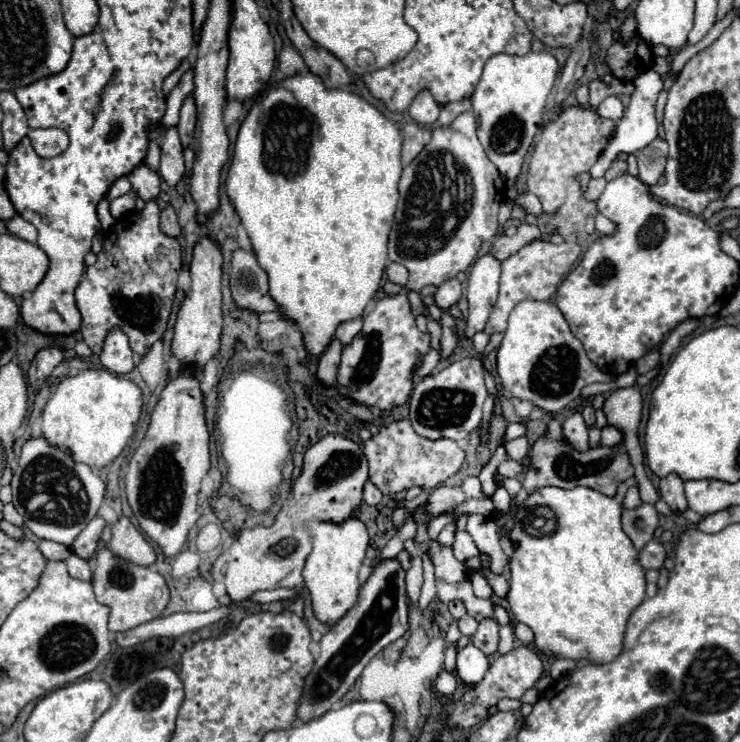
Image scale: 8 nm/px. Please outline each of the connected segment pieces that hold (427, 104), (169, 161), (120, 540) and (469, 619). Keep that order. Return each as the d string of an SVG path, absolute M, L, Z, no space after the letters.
M420 91L420 95L416 95L416 99L412 101L408 113L420 125L434 125L440 113L440 105L432 99L428 91Z
M176 127L166 129L162 137L162 159L160 159L160 175L168 185L178 185L178 181L184 177L184 157L182 157L182 143L178 139Z
M120 517L118 523L112 525L112 539L108 543L108 549L134 565L148 567L156 563L156 553L152 545L144 539L144 535L130 523L128 517Z
M464 615L460 621L458 621L458 627L462 631L462 635L472 635L478 627L478 621L472 617L472 615Z

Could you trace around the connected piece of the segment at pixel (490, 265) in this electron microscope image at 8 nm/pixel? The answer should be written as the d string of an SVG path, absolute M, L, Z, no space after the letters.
M490 253L480 255L468 273L468 289L466 289L470 305L470 315L466 321L468 337L484 329L486 319L496 303L498 279L500 279L500 261Z

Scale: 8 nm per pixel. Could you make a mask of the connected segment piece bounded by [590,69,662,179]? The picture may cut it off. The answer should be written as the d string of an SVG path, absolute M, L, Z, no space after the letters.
M648 69L648 71L644 71L642 75L638 75L634 79L634 85L636 85L636 89L634 89L634 93L630 97L630 105L628 105L624 117L618 121L616 131L614 131L612 139L608 141L606 149L602 151L600 159L590 169L592 179L594 177L604 177L604 171L610 167L610 163L616 159L618 153L636 153L636 151L644 149L646 145L650 145L658 135L658 121L656 121L656 115L654 115L654 105L656 105L658 93L662 91L662 79L660 79L660 75L656 71Z

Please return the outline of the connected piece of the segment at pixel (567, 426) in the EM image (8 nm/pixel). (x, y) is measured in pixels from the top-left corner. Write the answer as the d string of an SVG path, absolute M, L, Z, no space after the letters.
M580 413L562 421L562 435L570 441L570 445L576 451L580 451L580 453L588 451L588 429L586 429Z

